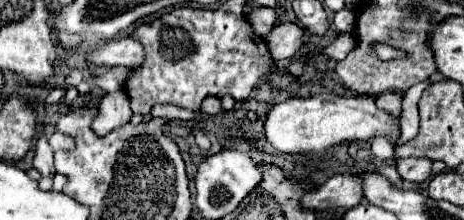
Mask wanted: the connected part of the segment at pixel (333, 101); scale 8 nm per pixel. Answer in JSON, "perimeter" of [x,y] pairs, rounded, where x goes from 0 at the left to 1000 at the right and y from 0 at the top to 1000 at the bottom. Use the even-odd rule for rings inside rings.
{"perimeter":[[[688,427],[666,445],[623,445],[614,464],[593,473],[571,536],[571,636],[610,700],[644,700],[644,691],[696,691],[713,664],[731,664],[735,645],[782,645],[808,618],[843,618],[856,636],[860,573],[856,536],[813,491],[808,445],[800,436],[765,436],[744,445],[726,427]]]}

